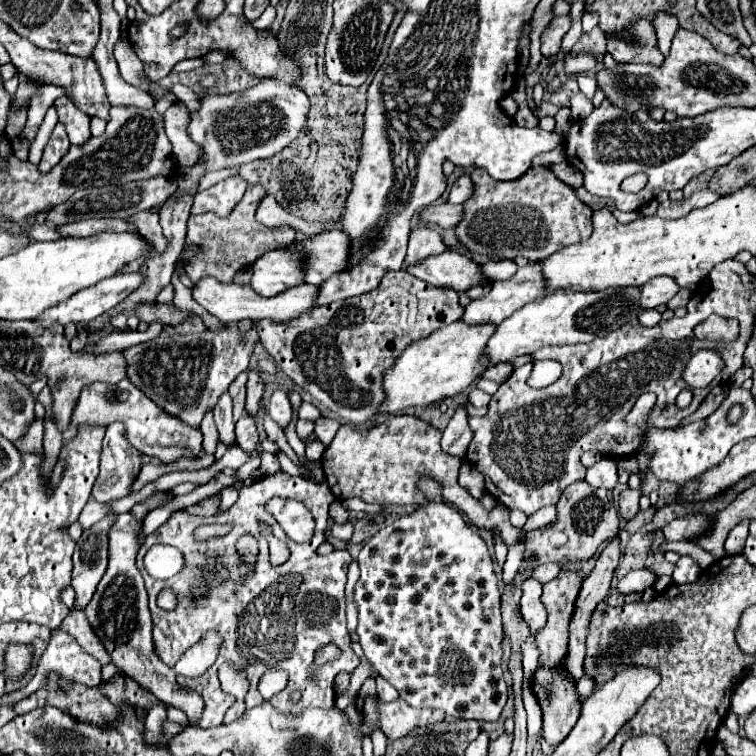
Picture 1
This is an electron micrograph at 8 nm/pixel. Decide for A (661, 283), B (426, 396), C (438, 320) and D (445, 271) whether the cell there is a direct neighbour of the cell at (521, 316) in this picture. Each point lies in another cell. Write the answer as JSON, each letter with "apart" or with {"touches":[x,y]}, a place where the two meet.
{"A":{"touches":[640,298]},"B":{"touches":[487,345]},"C":"apart","D":"apart"}

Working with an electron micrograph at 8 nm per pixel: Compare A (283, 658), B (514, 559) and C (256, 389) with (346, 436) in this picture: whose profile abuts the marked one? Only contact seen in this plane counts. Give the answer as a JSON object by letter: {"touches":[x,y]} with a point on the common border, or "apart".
{"A":{"touches":[330,489]},"B":{"touches":[515,541]},"C":"apart"}

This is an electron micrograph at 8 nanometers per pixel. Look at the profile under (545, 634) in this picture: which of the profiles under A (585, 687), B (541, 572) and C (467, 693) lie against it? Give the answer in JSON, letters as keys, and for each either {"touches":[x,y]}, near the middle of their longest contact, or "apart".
{"A":{"touches":[577,692]},"B":{"touches":[554,578]},"C":"apart"}

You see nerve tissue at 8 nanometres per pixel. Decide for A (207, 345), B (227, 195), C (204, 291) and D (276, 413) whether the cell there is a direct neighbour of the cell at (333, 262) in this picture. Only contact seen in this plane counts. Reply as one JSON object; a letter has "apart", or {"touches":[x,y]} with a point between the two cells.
{"A":"apart","B":"apart","C":{"touches":[312,284]},"D":"apart"}

